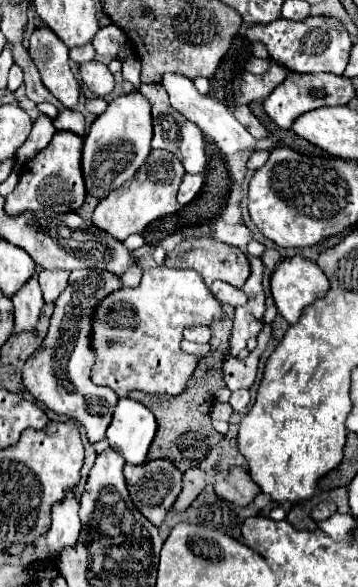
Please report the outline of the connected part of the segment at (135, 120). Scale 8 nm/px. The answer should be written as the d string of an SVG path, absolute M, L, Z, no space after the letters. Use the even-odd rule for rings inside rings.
M131 91L113 99L109 107L93 121L81 147L81 171L87 193L97 199L105 199L113 189L129 181L145 163L151 151L151 137L153 127L149 101L139 91Z

